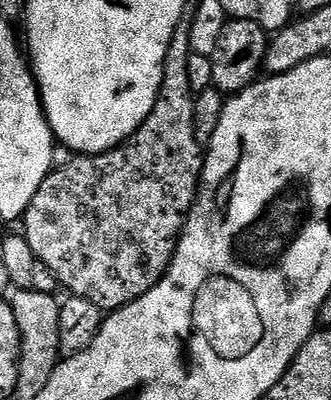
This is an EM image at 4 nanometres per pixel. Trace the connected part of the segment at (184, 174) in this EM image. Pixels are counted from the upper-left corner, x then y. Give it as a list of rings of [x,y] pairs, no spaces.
[[[181,26],[171,39],[163,63],[161,90],[149,118],[116,148],[95,156],[75,154],[65,166],[52,167],[37,194],[33,194],[33,202],[29,202],[21,221],[22,235],[26,236],[36,261],[49,266],[56,281],[62,287],[64,284],[70,295],[93,302],[93,306],[107,314],[141,298],[167,275],[167,267],[187,225],[187,215],[195,205],[205,148],[195,137],[195,96],[186,70],[191,54],[190,31]]]

